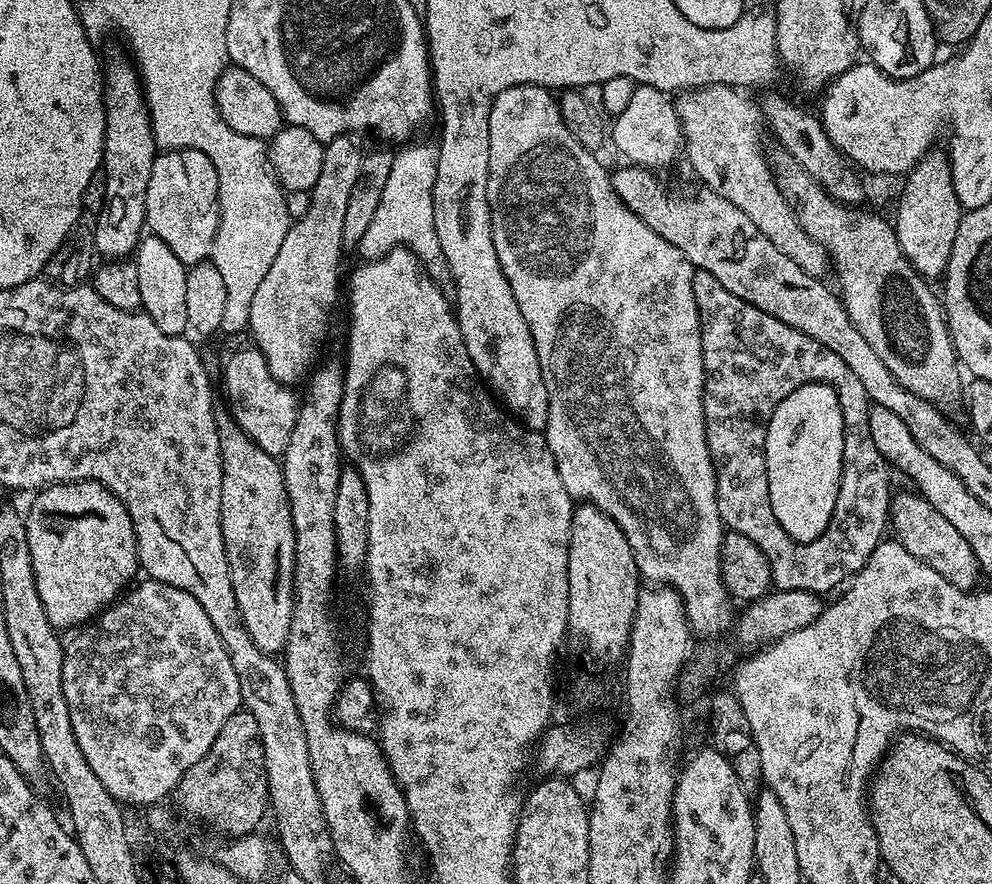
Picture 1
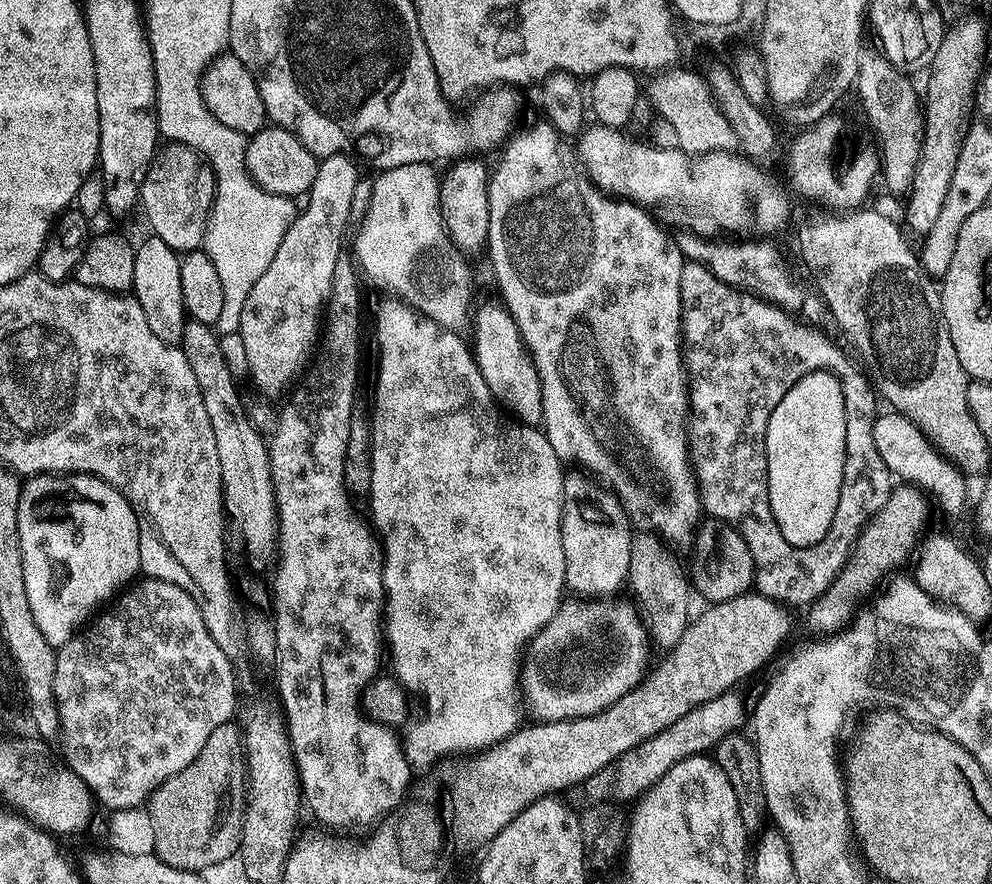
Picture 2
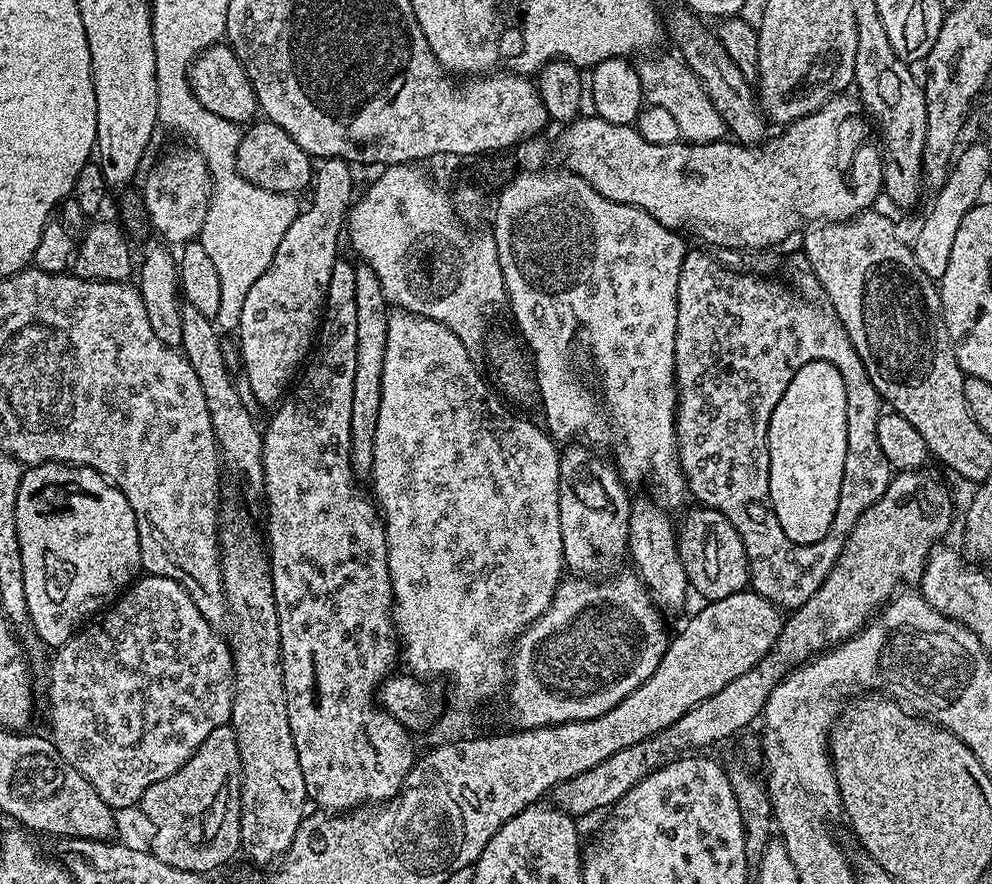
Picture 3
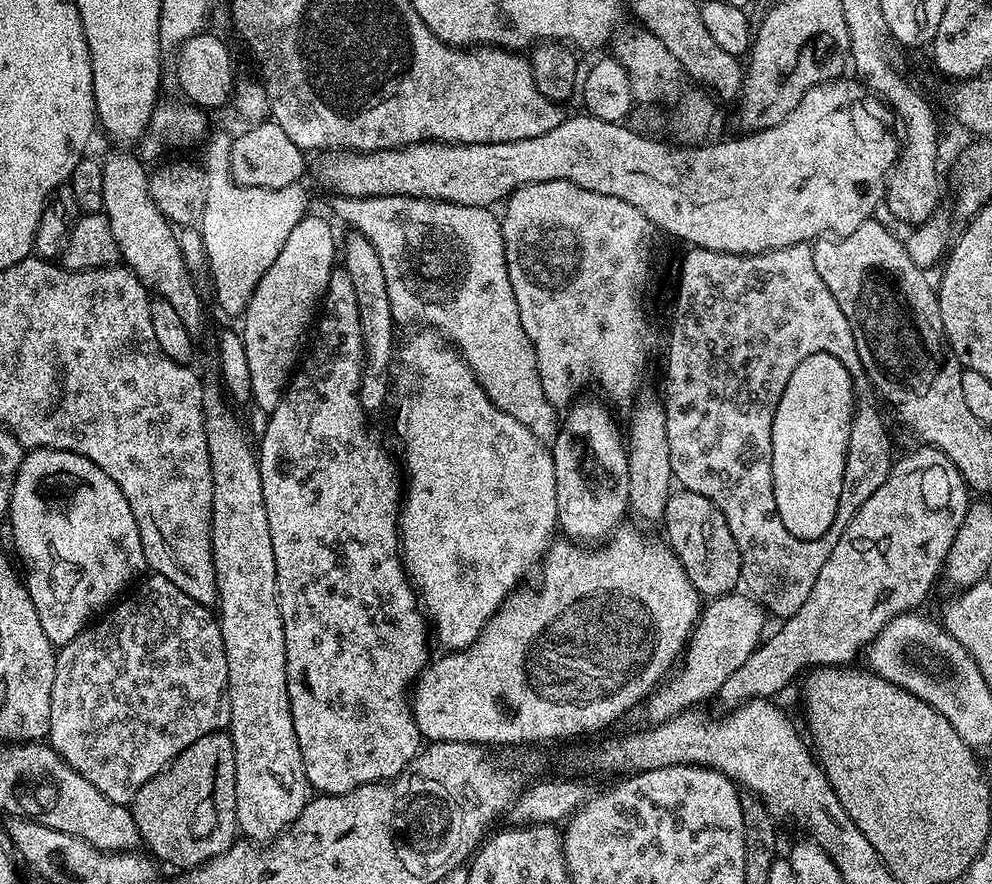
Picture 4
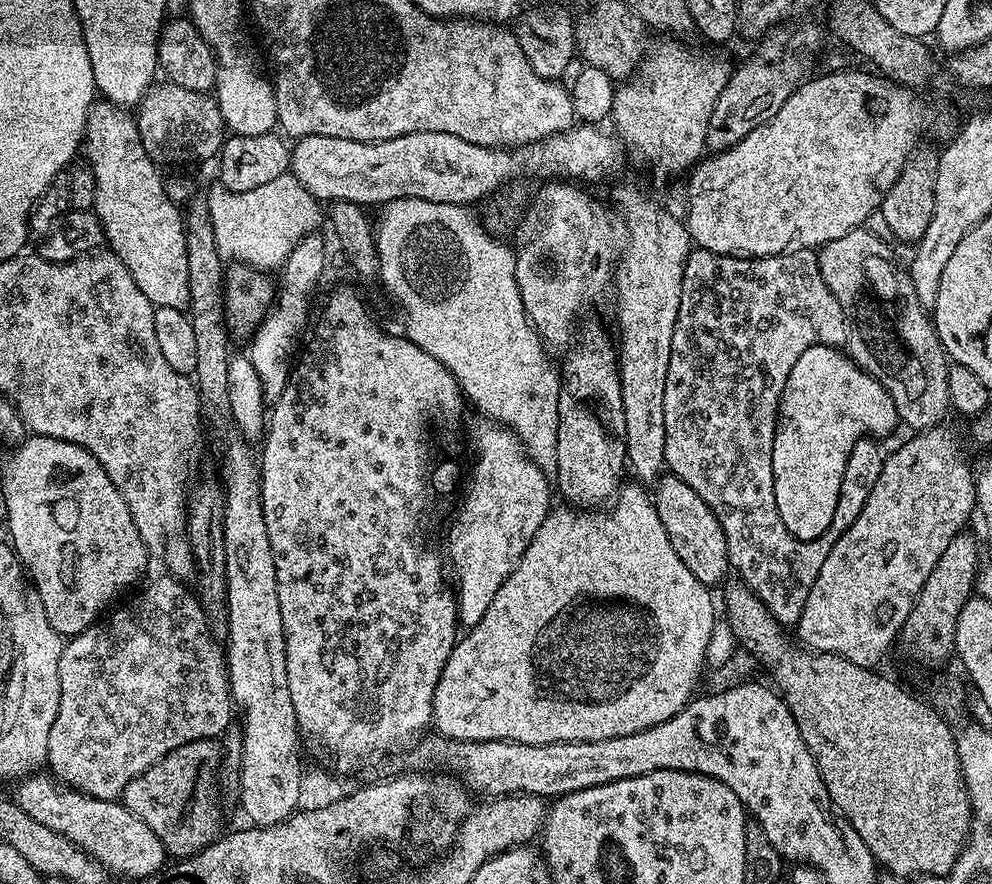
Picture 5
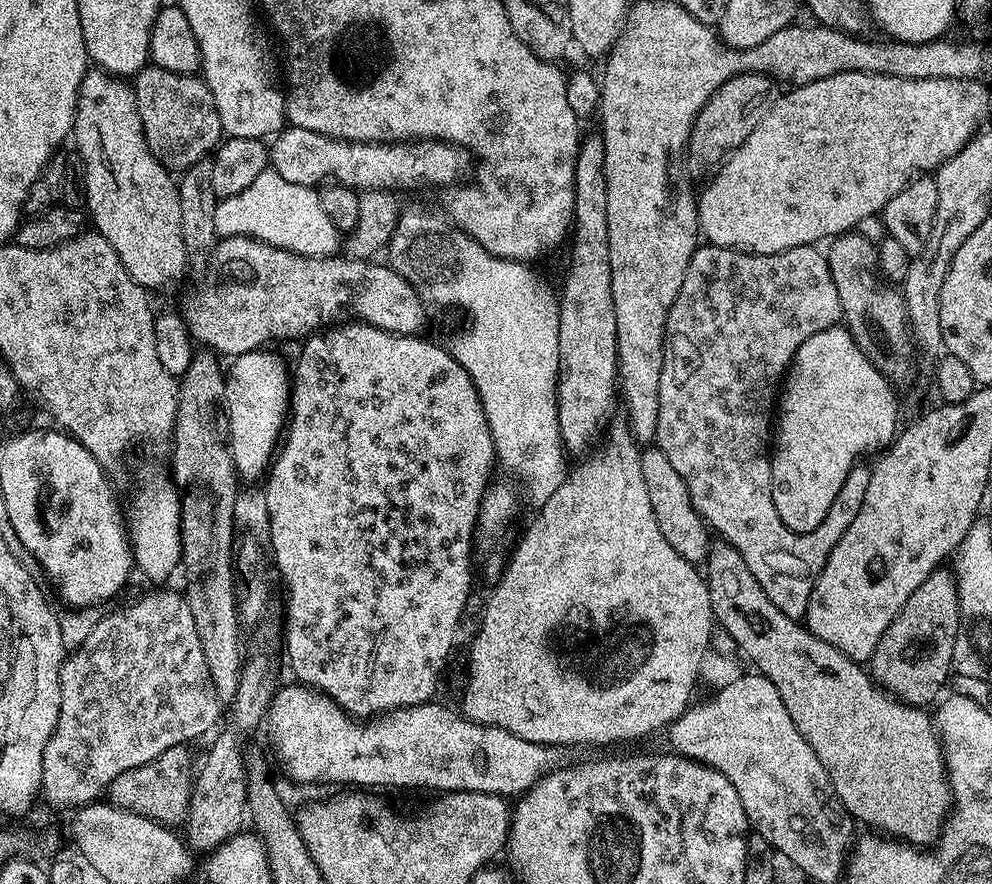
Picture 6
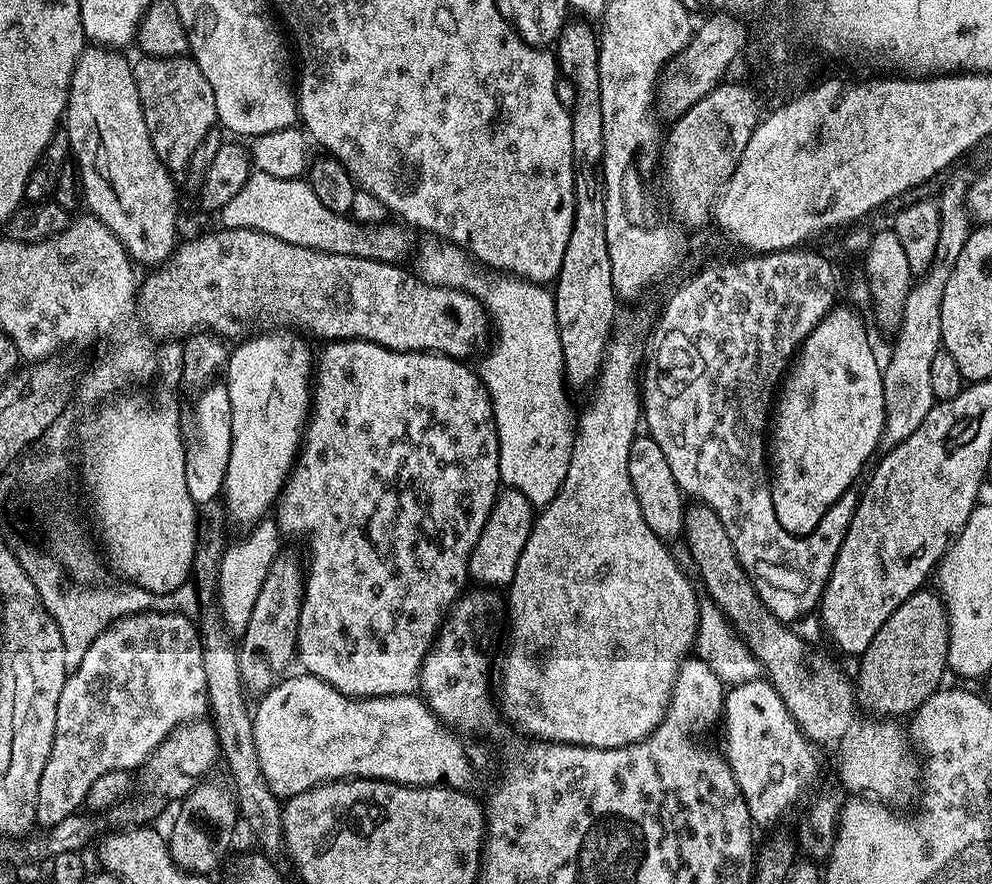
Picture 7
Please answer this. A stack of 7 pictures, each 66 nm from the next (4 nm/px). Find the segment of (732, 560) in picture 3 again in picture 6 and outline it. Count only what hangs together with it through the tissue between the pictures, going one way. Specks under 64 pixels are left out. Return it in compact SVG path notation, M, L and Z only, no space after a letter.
M648 446L640 453L642 462L642 478L646 478L646 490L650 494L650 506L654 506L654 518L658 518L658 530L662 530L662 538L678 550L682 558L700 566L707 561L710 539L708 540L709 525L703 516L698 514L694 502L690 498L690 490L686 482L682 482L682 474L670 466L670 458L659 446Z

